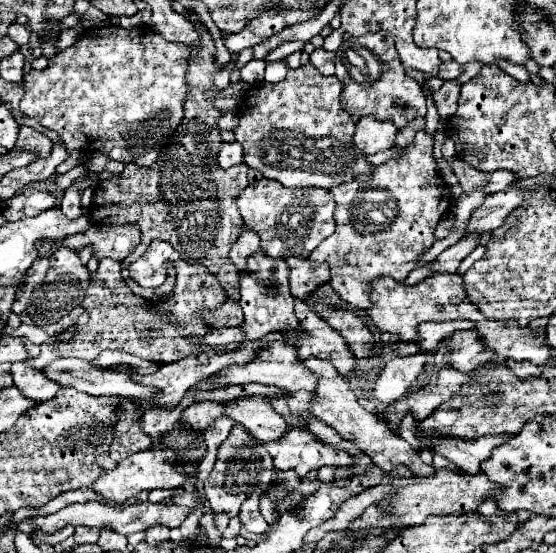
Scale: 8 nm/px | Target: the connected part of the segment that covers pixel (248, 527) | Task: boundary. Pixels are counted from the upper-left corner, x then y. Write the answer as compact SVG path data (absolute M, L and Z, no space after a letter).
M253 493L241 507L239 513L241 519L241 529L247 533L265 533L269 529L267 521L263 519L263 515L259 513L259 495Z

